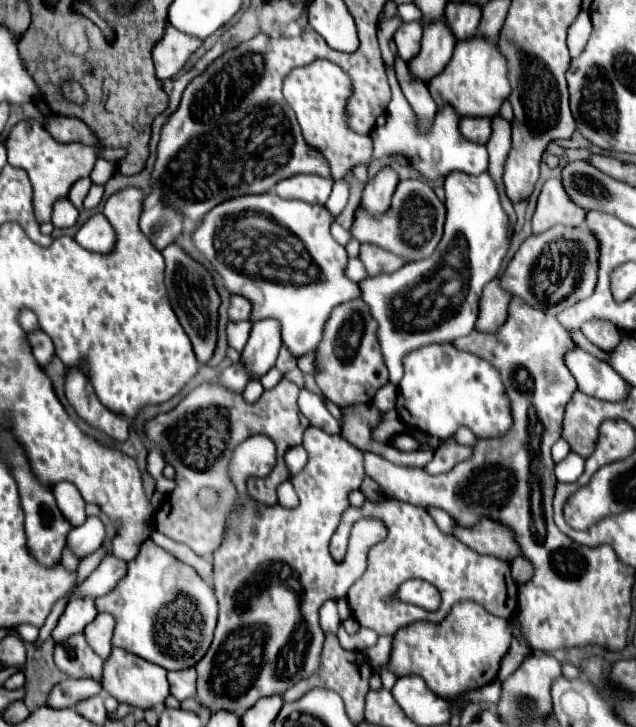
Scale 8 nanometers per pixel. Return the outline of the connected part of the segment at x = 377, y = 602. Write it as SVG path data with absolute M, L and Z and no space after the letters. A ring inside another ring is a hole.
M383 496L383 502L363 502L361 508L349 506L339 522L339 528L335 530L331 538L331 556L335 560L343 560L349 544L349 534L355 524L355 520L363 516L375 516L381 518L387 524L387 538L383 542L377 542L367 556L367 570L365 574L349 588L347 602L353 610L355 620L363 628L375 630L379 636L391 636L401 626L407 626L415 620L429 620L429 622L441 622L447 612L457 602L477 602L481 604L489 614L499 618L511 618L517 608L517 598L511 594L507 576L509 576L509 564L505 560L499 560L495 556L483 556L471 550L469 546L463 546L455 536L445 536L431 514L419 506L397 502L395 498ZM409 578L421 578L431 582L441 592L441 608L435 612L423 610L413 604L405 604L399 600L387 602L385 598L391 598L401 582Z

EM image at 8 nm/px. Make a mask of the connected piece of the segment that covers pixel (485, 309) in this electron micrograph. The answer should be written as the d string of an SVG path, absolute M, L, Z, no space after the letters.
M491 280L489 286L483 288L479 300L479 318L475 328L479 332L495 332L507 320L507 306L511 296L499 288L499 280Z

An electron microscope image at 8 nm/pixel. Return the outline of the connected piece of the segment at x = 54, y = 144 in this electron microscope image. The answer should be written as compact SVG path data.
M37 120L17 122L3 142L7 148L7 162L15 168L23 168L29 174L29 180L33 184L33 210L35 210L37 222L51 220L53 202L61 196L67 196L67 192L75 180L89 176L93 170L93 164L97 160L95 148L77 144L77 142L61 144L61 142L53 140L51 134Z

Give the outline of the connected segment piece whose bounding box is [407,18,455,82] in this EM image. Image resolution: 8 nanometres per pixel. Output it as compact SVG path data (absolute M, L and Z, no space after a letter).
M437 20L433 24L427 24L423 28L423 42L417 58L411 58L407 64L411 78L419 78L423 82L429 82L447 62L451 60L455 48L455 38L445 26L445 20Z

